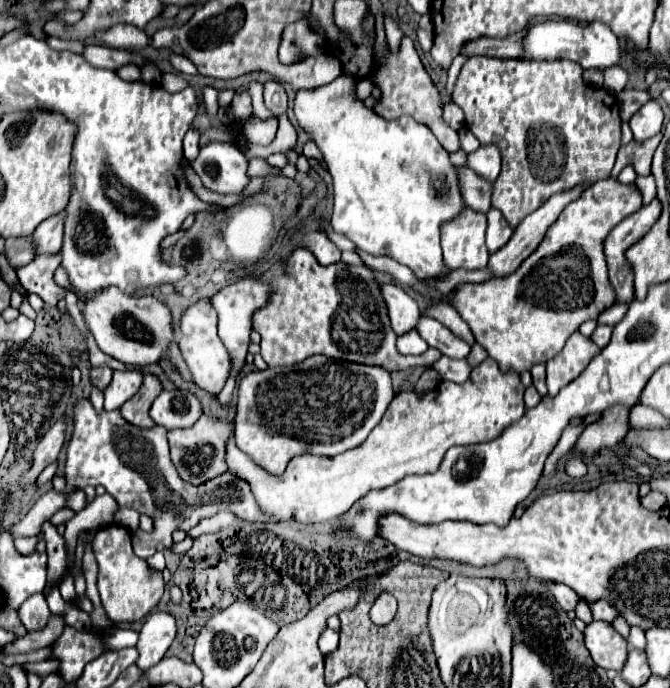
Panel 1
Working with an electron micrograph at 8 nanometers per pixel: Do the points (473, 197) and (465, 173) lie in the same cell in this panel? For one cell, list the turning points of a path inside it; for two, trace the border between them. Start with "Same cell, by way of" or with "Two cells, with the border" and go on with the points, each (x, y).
Same cell, by way of (472, 196)

